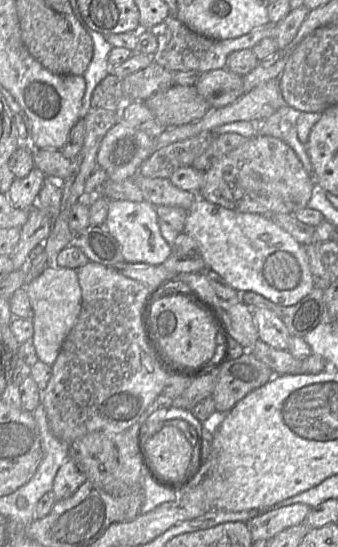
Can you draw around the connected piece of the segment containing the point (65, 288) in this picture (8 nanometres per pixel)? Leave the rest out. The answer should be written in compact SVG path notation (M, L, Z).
M51 267L28 283L26 289L33 308L32 340L38 360L52 366L81 311L82 292L77 272L71 268Z

